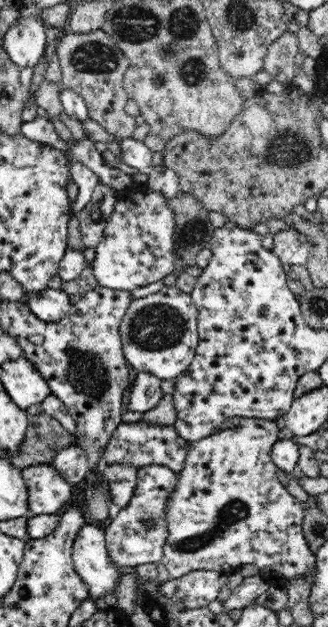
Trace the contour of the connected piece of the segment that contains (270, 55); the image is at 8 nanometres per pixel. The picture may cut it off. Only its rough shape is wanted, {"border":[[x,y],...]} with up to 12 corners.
{"border":[[290,31],[273,40],[264,71],[291,85],[298,36]]}

